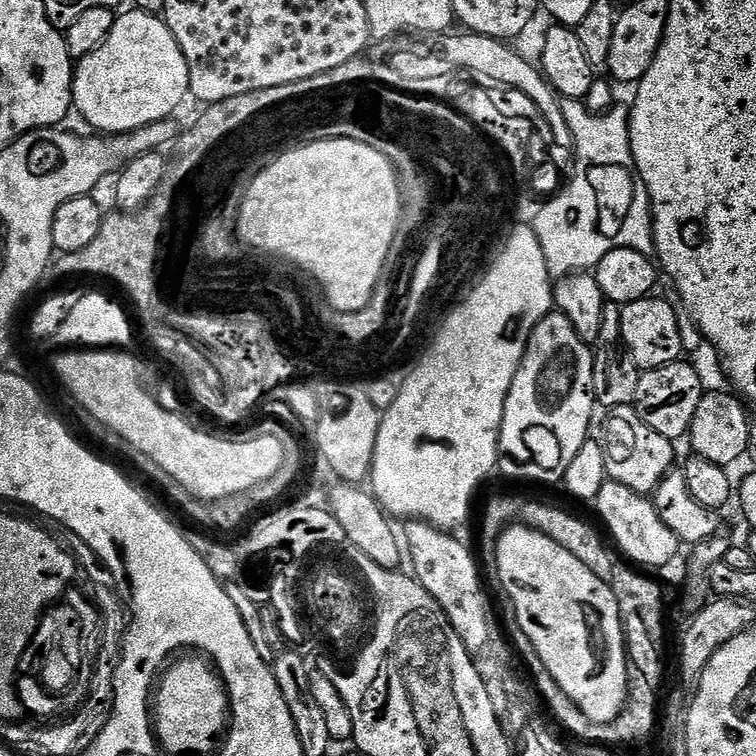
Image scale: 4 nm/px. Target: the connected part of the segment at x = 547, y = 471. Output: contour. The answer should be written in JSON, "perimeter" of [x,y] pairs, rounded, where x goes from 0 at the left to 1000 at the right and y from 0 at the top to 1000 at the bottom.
{"perimeter":[[[739,410],[726,413],[717,426],[712,426],[696,458],[696,468],[680,495],[661,565],[661,603],[672,607],[668,614],[665,610],[664,624],[667,619],[675,634],[737,642],[745,636],[749,622],[754,622],[754,611],[759,611],[765,595],[770,595],[770,590],[780,581],[782,571],[778,570],[783,566],[783,549],[791,545],[786,521],[787,478],[784,456],[767,446],[754,421],[749,421]]]}

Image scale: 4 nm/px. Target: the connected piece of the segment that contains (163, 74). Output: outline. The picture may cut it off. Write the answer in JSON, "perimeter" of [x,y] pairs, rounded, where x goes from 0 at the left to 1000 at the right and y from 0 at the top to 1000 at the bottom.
{"perimeter":[[[160,15],[151,40],[130,66],[99,86],[95,136],[99,147],[132,177],[176,175],[198,161],[221,159],[249,120],[246,77],[221,32],[200,16]]]}

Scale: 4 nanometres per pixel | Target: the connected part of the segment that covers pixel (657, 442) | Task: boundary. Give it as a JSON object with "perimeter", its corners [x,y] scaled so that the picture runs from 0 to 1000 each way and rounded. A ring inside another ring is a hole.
{"perimeter":[[[840,538],[811,540],[803,550],[796,586],[804,635],[833,643],[833,648],[857,656],[890,623],[893,614],[889,612],[894,608],[896,589],[876,579],[876,574],[869,574],[866,569],[860,569],[860,563],[854,563],[854,558],[849,558],[849,553],[841,546]]]}

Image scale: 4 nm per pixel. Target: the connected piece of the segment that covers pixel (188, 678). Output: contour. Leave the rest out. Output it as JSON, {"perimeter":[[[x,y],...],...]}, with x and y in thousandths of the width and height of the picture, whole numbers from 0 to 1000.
{"perimeter":[[[265,878],[233,884],[233,889],[222,894],[222,905],[217,905],[217,921],[212,921],[212,968],[217,968],[222,989],[233,989],[233,995],[265,995],[265,989],[275,989],[280,974],[286,974],[286,963],[291,963],[291,952],[296,952],[291,905],[286,905]]]}

